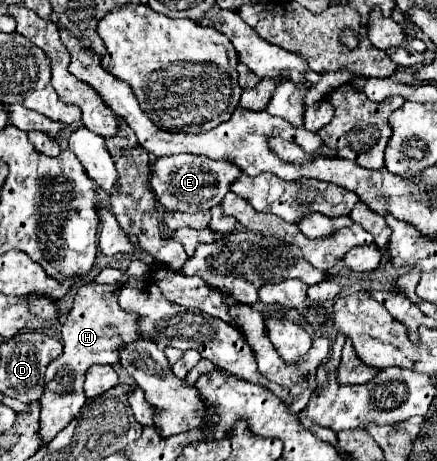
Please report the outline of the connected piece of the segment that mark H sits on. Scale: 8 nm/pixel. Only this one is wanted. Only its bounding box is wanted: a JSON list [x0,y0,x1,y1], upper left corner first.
[40,284,142,444]

